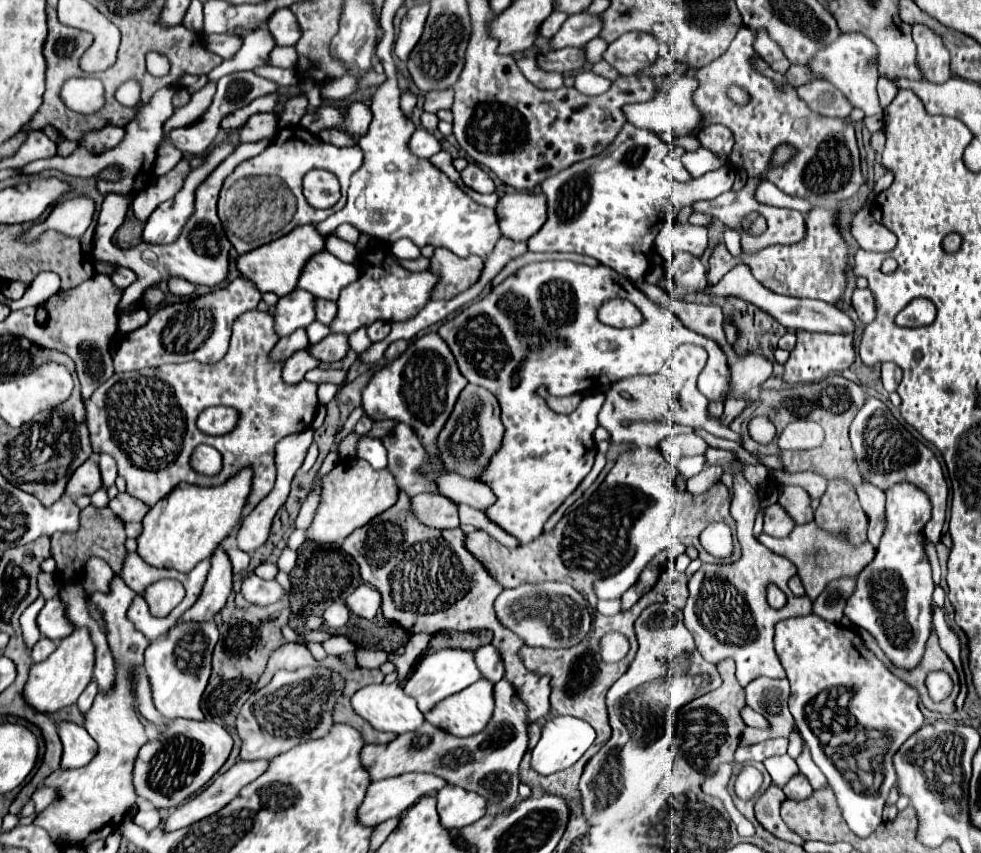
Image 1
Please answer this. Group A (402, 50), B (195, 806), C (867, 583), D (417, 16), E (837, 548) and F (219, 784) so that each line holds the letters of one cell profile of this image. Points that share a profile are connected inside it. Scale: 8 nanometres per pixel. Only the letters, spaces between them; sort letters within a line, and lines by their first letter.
A D
B F
C
E

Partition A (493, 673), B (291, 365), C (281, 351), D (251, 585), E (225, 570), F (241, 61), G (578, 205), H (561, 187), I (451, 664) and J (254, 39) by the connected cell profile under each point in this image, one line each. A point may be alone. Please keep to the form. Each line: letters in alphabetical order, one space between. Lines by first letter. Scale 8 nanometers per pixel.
A
B
C
D
E
F J
G H
I

